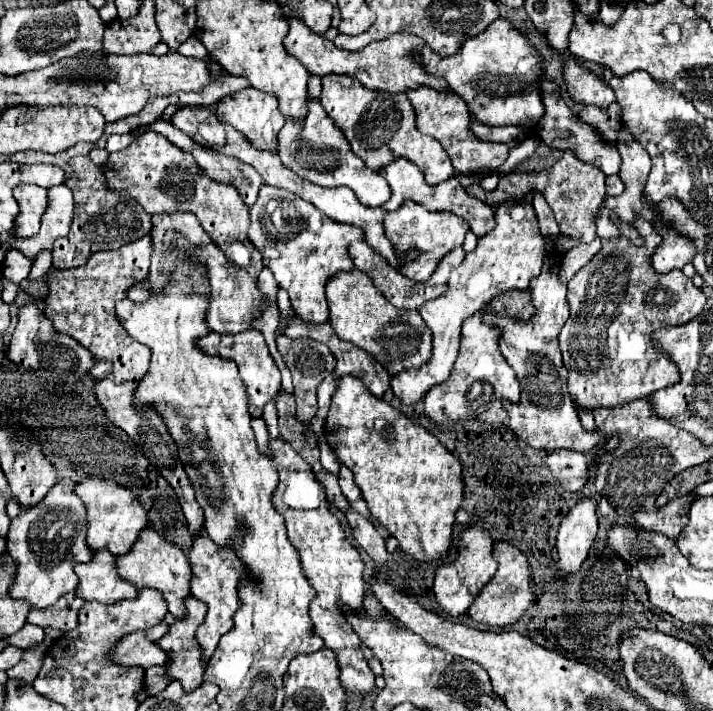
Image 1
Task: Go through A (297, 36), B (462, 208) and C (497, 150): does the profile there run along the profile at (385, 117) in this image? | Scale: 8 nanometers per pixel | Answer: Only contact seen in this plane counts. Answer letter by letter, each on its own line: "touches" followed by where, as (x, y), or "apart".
A: touches (361, 84)
B: touches (420, 170)
C: touches (427, 134)

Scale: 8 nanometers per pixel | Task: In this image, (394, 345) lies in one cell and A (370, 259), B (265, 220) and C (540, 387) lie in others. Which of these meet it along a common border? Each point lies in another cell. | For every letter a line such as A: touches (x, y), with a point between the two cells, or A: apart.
A: touches (381, 292)
B: touches (325, 290)
C: apart

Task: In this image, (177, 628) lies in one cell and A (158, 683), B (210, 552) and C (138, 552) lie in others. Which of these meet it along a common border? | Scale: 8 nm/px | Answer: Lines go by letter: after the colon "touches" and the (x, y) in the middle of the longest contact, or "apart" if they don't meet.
A: touches (166, 673)
B: touches (198, 625)
C: touches (185, 607)

